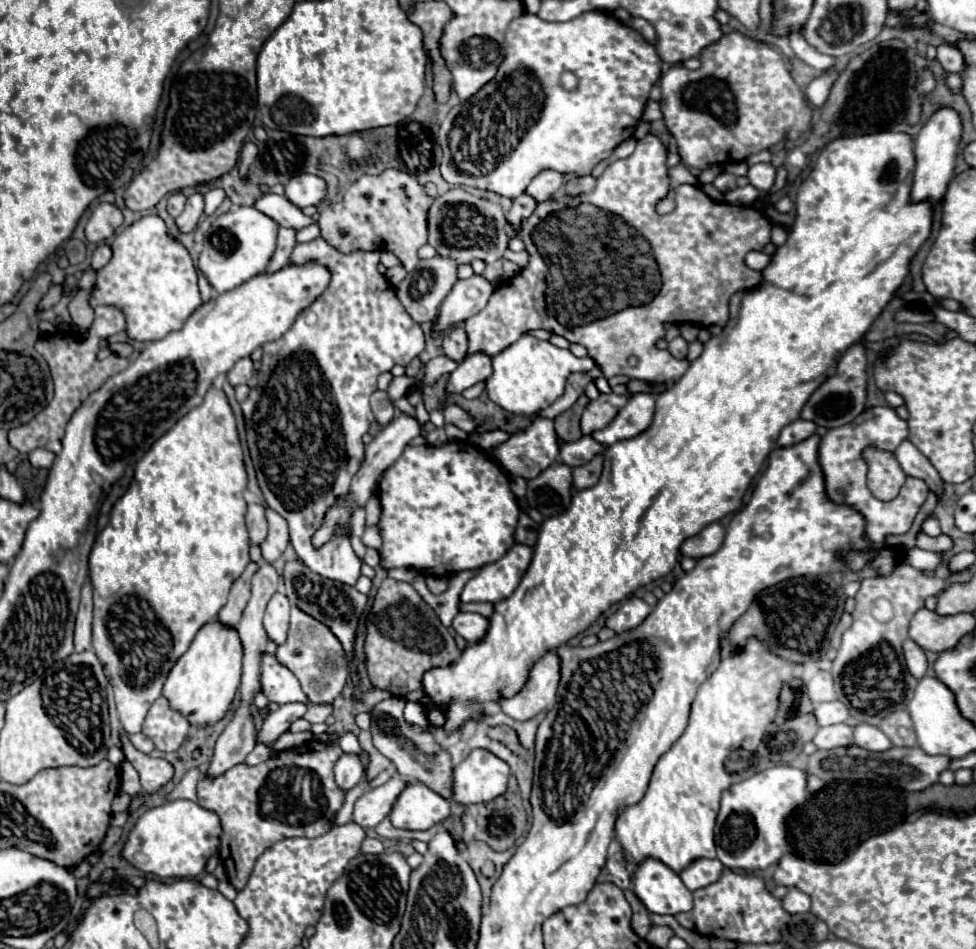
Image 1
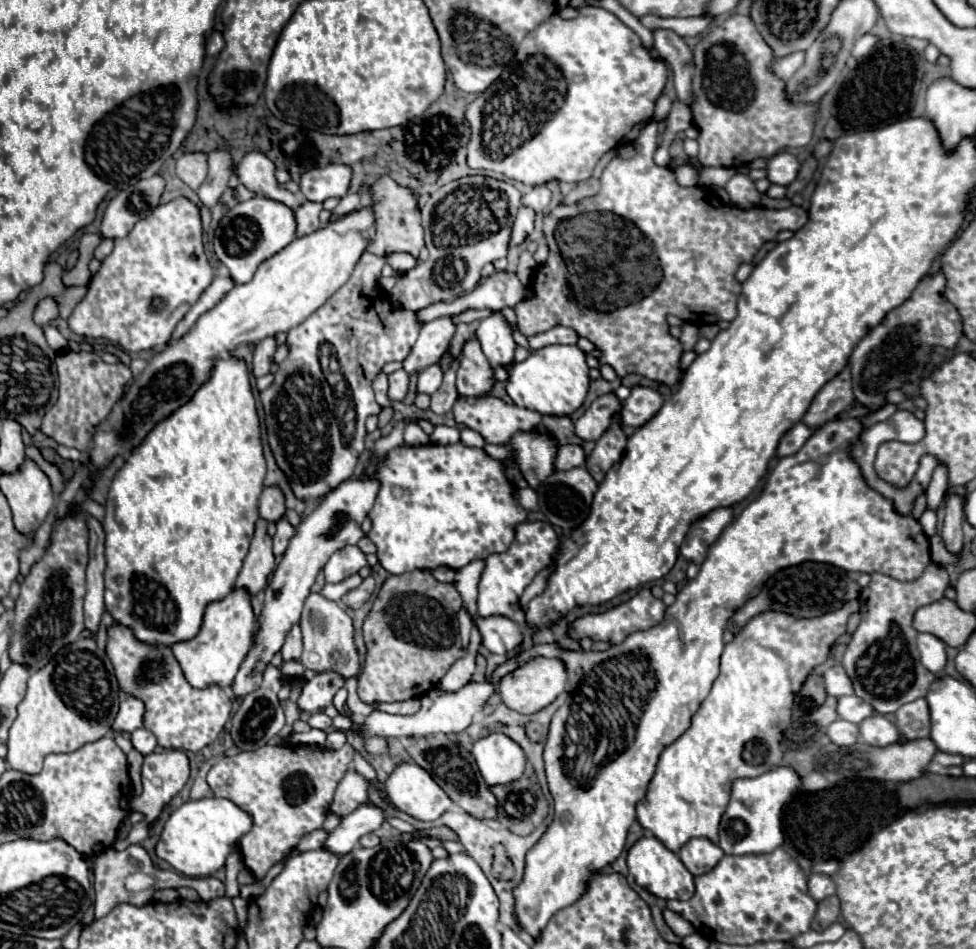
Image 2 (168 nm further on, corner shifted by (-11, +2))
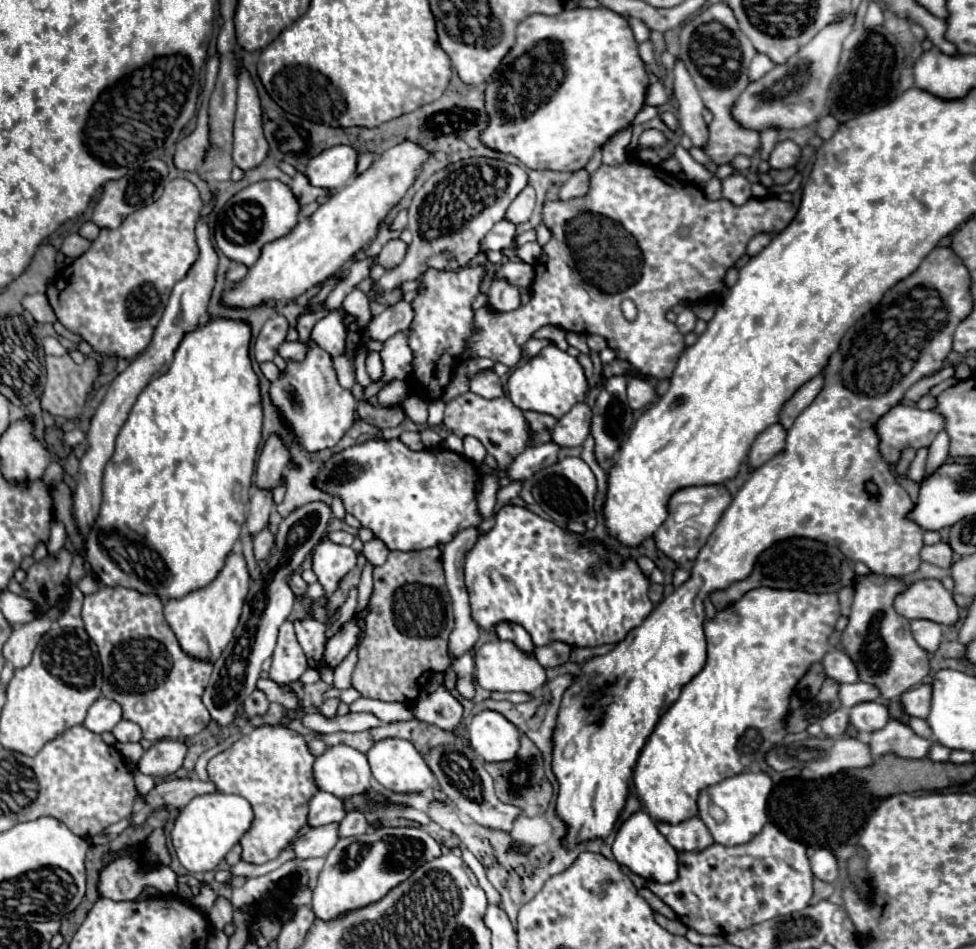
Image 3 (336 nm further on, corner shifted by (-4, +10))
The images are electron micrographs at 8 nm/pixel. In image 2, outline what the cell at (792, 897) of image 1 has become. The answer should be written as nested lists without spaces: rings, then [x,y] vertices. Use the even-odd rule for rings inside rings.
[[[810,875],[808,877],[808,895],[814,901],[822,901],[830,895],[834,895],[836,887],[828,875]]]

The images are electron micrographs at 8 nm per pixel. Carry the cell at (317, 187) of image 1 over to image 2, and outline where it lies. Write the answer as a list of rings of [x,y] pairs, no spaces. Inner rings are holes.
[[[326,165],[302,175],[300,191],[308,201],[322,203],[328,197],[344,197],[348,193],[352,171],[346,165]]]

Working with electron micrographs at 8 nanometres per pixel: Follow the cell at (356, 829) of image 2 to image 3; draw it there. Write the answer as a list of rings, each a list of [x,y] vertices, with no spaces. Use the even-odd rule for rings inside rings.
[[[337,823],[325,825],[325,827],[317,827],[317,829],[309,829],[305,835],[301,835],[301,837],[293,843],[295,859],[325,857],[325,855],[335,847],[337,841],[339,841]]]

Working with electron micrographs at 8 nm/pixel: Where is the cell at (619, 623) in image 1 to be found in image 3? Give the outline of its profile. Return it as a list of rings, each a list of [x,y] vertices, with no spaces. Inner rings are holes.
[[[503,505],[495,515],[491,531],[483,533],[465,555],[465,585],[473,619],[481,629],[493,631],[495,625],[503,621],[519,623],[529,631],[535,647],[545,647],[553,641],[563,641],[571,647],[619,643],[631,629],[639,627],[653,609],[653,603],[647,597],[651,581],[643,575],[637,561],[607,551],[595,541],[585,543],[581,541],[581,535],[561,529],[553,521],[545,521],[519,505]]]

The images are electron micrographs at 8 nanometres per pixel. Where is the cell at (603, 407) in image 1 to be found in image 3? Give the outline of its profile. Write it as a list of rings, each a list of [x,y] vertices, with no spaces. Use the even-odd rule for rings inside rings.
[[[577,403],[567,415],[563,415],[557,421],[551,433],[551,441],[557,443],[559,447],[583,445],[583,441],[589,435],[589,421],[591,421],[591,409],[585,403]]]

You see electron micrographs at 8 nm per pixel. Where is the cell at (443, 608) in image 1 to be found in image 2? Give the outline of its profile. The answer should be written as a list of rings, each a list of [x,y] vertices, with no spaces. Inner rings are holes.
[[[462,607],[458,611],[458,621],[460,621],[460,635],[462,635],[462,645],[464,649],[468,647],[468,641],[470,641],[470,631],[472,631],[472,619],[470,619],[470,613],[466,611],[466,607]]]

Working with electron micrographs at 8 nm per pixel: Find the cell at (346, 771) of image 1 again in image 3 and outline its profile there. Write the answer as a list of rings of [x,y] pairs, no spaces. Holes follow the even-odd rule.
[[[315,793],[309,803],[309,815],[307,825],[309,827],[323,827],[329,823],[339,823],[345,817],[343,799],[331,795],[331,793]]]

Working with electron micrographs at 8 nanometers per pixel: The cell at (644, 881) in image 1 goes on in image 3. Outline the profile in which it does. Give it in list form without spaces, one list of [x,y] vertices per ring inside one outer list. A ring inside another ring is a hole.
[[[637,811],[621,823],[611,849],[619,865],[629,867],[633,873],[641,875],[647,881],[671,883],[677,879],[677,851],[667,843],[667,839],[663,839],[655,821],[645,811]]]

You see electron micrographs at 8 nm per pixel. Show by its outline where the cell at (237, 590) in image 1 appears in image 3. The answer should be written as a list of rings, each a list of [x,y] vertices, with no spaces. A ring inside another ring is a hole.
[[[263,489],[253,491],[249,511],[247,511],[247,525],[245,525],[251,535],[257,535],[267,525],[273,507],[275,507],[273,491],[263,491]]]

